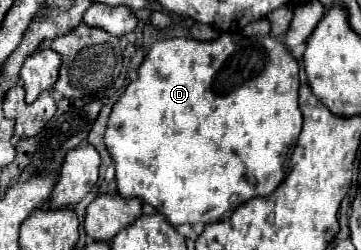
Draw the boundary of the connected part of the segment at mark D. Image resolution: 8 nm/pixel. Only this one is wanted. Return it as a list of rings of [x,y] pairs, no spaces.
[[[221,34],[217,40],[193,40],[193,38],[171,38],[155,42],[149,54],[145,56],[145,62],[139,66],[139,78],[131,82],[125,90],[125,94],[117,100],[117,104],[111,110],[109,126],[105,132],[105,144],[107,150],[113,156],[115,162],[115,178],[117,178],[117,192],[125,198],[141,198],[143,202],[149,202],[153,208],[161,210],[167,220],[173,226],[179,224],[211,224],[223,218],[223,214],[235,210],[239,204],[245,204],[251,198],[257,196],[269,196],[285,178],[285,160],[293,146],[297,144],[297,138],[301,134],[303,116],[299,110],[299,60],[291,54],[291,50],[273,34],[245,38],[241,34]]]

